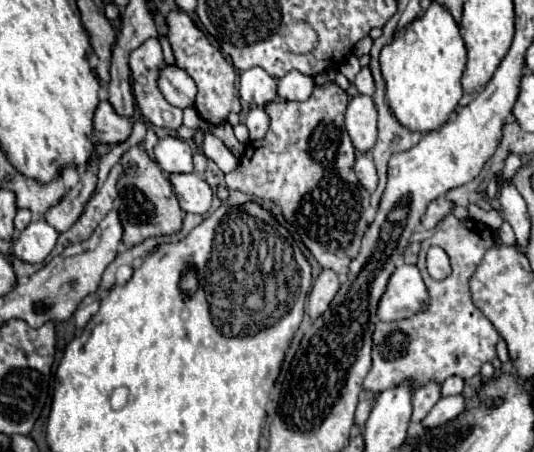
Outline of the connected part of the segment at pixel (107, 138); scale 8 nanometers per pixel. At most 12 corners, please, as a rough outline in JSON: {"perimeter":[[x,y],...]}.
{"perimeter":[[108,101],[94,115],[100,143],[120,143],[132,133],[134,119],[122,117]]}

